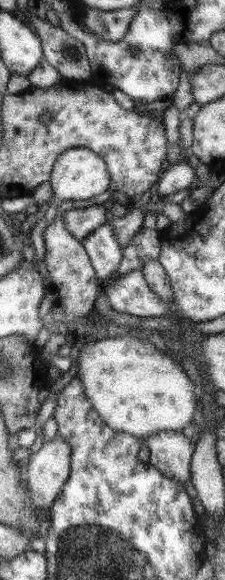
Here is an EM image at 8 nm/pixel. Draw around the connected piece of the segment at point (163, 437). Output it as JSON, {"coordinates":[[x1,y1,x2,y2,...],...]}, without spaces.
{"coordinates":[[158,431,152,433,148,437,144,437,144,446,148,449,149,464,155,467,162,475,173,479,185,488,184,482,189,481,190,472,190,458,193,453,193,447,181,433,174,433,174,431]]}

